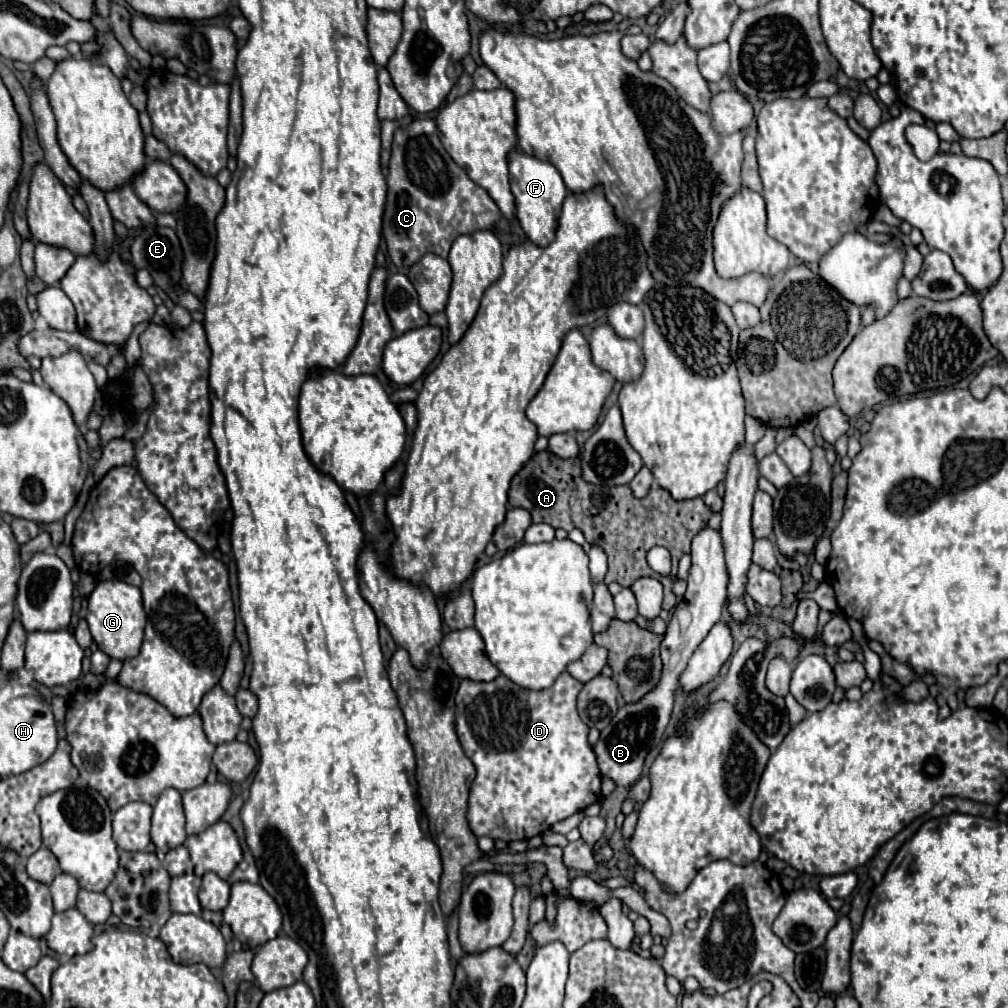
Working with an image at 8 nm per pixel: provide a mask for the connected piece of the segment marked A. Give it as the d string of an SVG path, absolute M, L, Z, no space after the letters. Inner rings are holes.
M550 450L536 452L512 478L508 490L508 504L530 512L532 522L546 522L552 528L572 528L582 530L590 544L602 546L608 554L608 572L604 582L618 582L622 586L632 586L642 576L652 576L664 586L664 610L676 606L676 596L672 592L672 580L650 570L646 562L646 552L652 546L664 546L672 554L672 576L676 576L678 560L690 552L690 540L702 526L708 524L712 510L702 498L674 500L668 490L654 486L646 498L632 496L628 486L598 486L582 478L580 458L560 458Z

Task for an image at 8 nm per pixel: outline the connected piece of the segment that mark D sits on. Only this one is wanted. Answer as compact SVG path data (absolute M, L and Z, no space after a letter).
M562 672L546 690L526 690L506 676L492 682L474 682L464 678L456 692L456 732L464 754L476 768L476 778L470 788L468 824L476 836L500 838L504 842L528 840L544 834L554 822L560 822L600 798L600 770L594 752L588 744L588 726L578 718L576 696L582 682Z

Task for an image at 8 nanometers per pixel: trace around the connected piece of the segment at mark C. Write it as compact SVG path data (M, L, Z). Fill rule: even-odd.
M416 118L394 132L386 180L388 196L382 216L382 236L390 260L398 268L410 268L428 252L446 258L454 238L472 234L474 230L492 228L502 216L488 192L474 184L466 170L444 150L432 118Z

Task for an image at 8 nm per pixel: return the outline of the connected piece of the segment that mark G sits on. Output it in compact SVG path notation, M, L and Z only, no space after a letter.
M122 580L98 582L88 598L86 620L88 620L94 642L110 658L126 660L126 658L134 658L140 652L142 638L144 638L144 626L146 626L146 614L142 608L140 588L126 584Z

